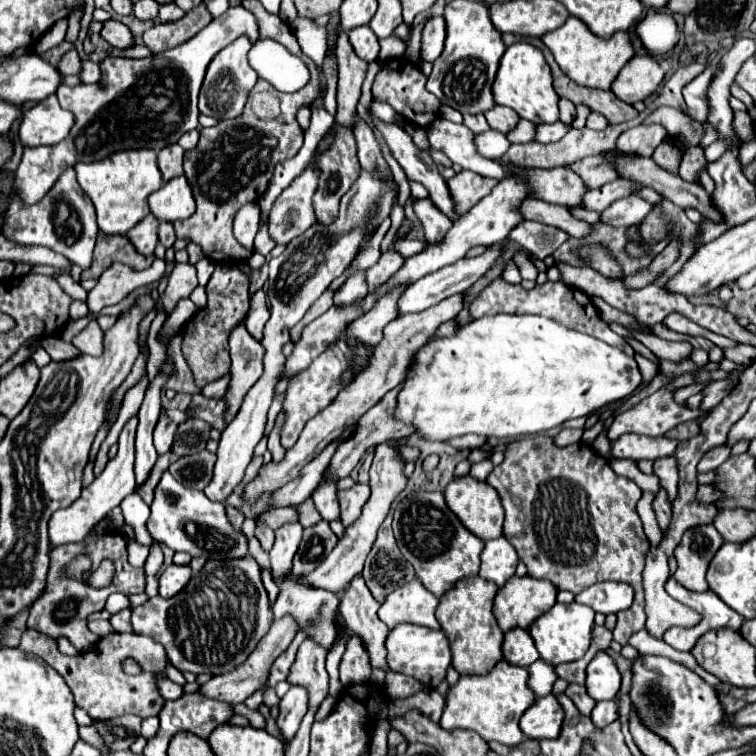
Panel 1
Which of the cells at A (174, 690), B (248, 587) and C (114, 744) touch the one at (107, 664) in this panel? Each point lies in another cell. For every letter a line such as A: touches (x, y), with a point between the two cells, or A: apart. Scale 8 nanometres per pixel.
A: touches (156, 684)
B: touches (155, 642)
C: touches (118, 716)

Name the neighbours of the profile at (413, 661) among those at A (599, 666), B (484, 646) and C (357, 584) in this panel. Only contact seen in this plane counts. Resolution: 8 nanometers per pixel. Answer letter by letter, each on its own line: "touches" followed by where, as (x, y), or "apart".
A: apart
B: touches (448, 643)
C: touches (386, 651)

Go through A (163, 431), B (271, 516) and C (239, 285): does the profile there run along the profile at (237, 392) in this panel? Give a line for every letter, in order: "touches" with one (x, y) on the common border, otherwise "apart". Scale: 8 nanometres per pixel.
A: apart
B: apart
C: touches (228, 345)

